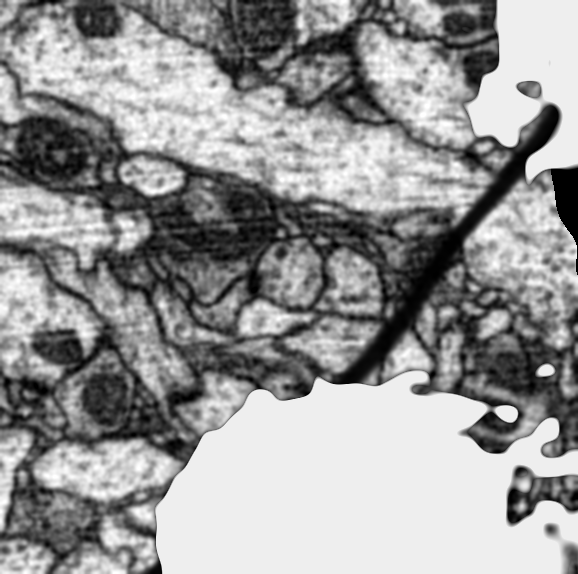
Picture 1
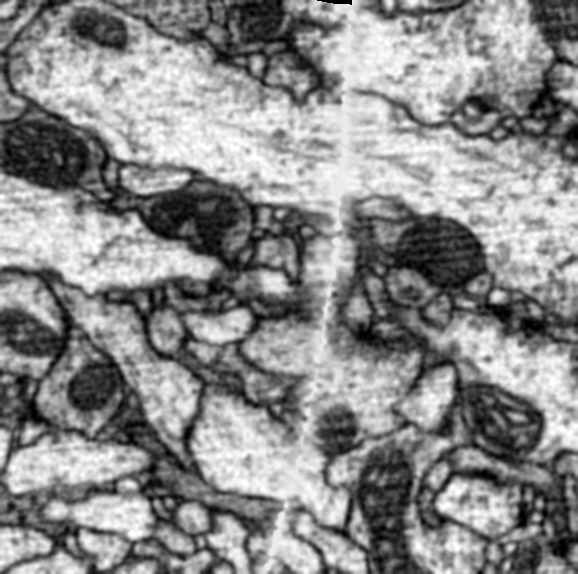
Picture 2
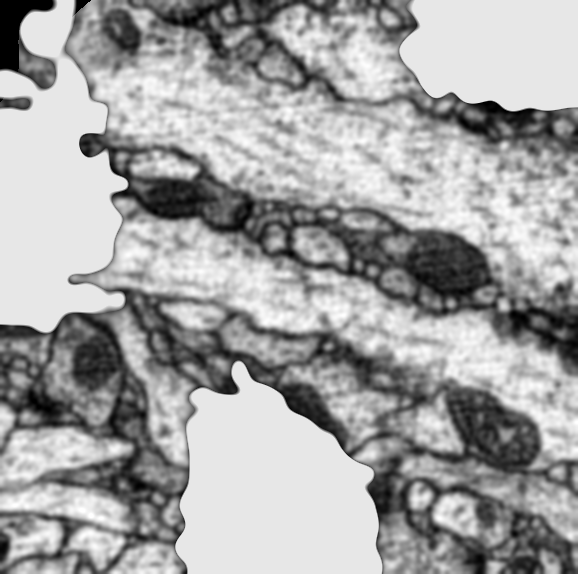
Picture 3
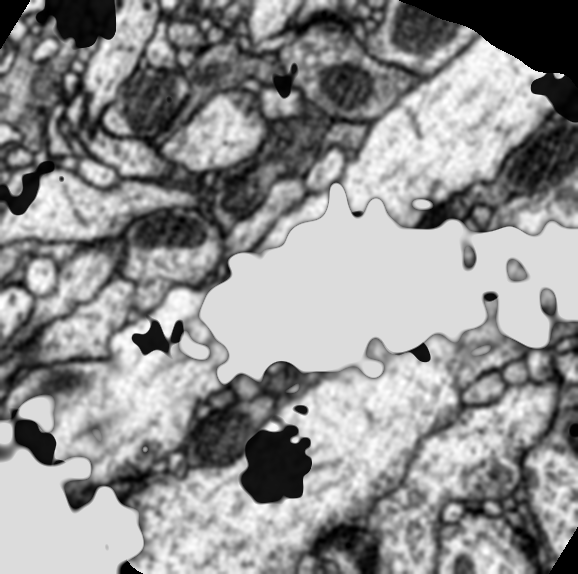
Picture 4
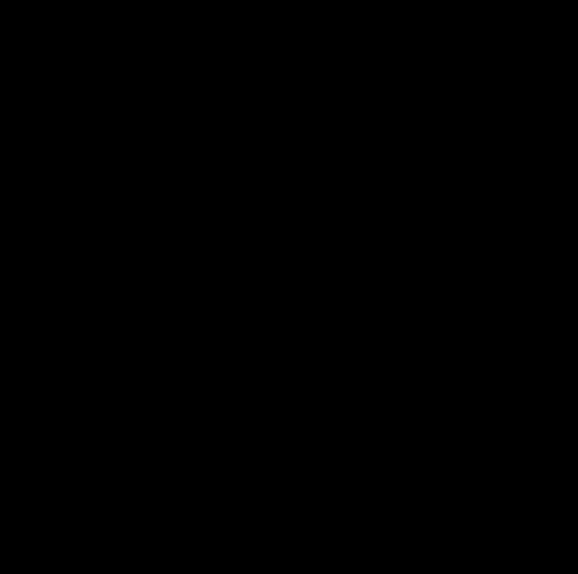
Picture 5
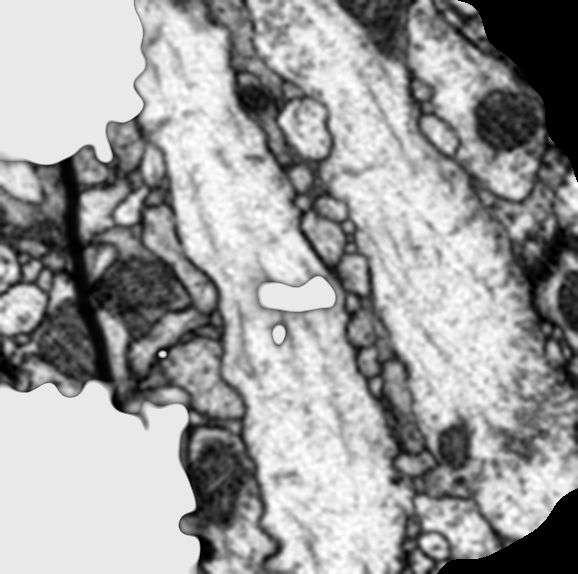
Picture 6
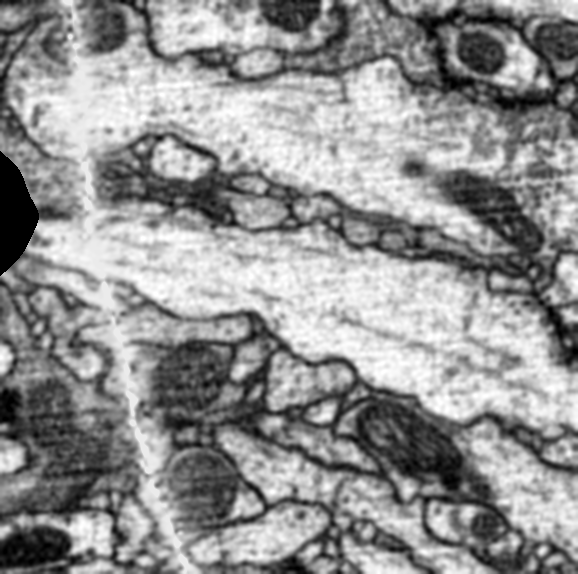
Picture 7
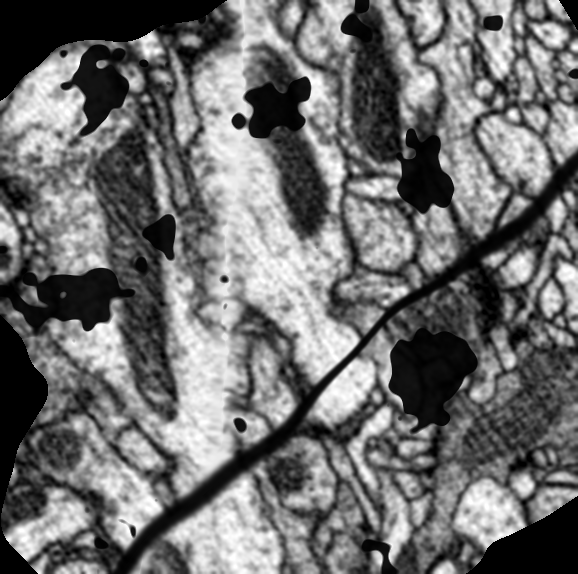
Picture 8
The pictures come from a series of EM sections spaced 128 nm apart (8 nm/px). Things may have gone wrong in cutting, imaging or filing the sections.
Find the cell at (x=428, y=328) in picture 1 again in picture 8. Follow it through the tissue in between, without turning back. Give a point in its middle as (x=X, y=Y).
(x=209, y=248)

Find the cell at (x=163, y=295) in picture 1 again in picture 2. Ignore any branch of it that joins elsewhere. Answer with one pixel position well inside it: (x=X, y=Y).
(x=165, y=331)

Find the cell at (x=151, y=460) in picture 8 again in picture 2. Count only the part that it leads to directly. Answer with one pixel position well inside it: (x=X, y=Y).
(x=285, y=69)

